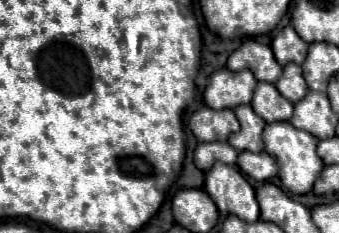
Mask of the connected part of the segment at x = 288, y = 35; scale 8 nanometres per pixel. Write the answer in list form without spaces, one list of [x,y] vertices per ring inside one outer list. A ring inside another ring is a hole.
[[[285,26],[285,28],[279,30],[279,34],[273,38],[271,48],[273,48],[273,54],[275,54],[277,62],[279,62],[281,66],[285,66],[285,64],[289,64],[289,62],[303,64],[303,60],[307,58],[309,44],[303,42],[303,40],[297,36],[297,32],[293,30],[293,26]]]

